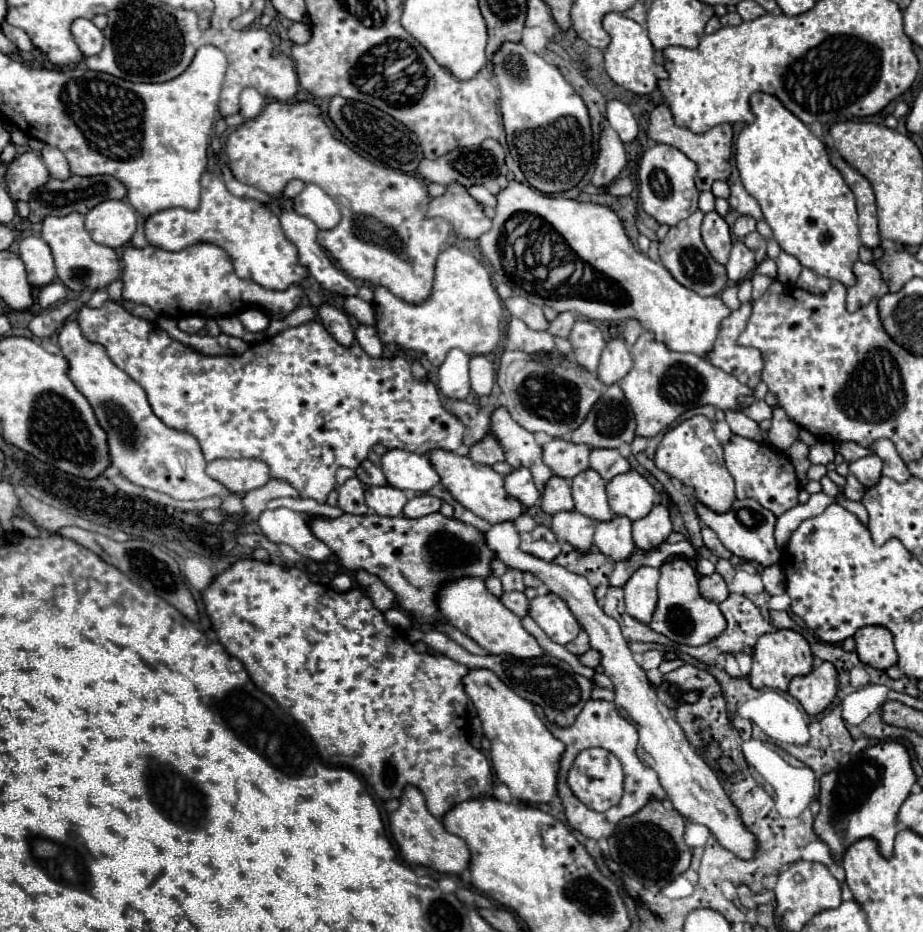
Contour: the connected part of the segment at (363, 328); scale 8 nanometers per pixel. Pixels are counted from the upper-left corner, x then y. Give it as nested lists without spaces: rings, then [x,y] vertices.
[[[358,325],[354,329],[354,335],[356,335],[356,343],[368,353],[368,355],[374,355],[374,357],[380,357],[382,355],[382,343],[376,335],[376,327],[368,327],[368,325]]]

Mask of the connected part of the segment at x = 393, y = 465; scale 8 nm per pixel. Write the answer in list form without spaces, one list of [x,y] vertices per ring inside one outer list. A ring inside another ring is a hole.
[[[406,449],[386,451],[382,457],[382,471],[390,485],[416,493],[426,493],[440,483],[440,475],[428,455],[418,455]]]

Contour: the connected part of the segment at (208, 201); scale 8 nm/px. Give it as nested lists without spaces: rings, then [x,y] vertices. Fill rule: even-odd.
[[[212,171],[202,175],[202,199],[198,209],[188,211],[182,207],[170,207],[158,211],[146,219],[144,229],[146,239],[166,251],[180,251],[200,241],[214,243],[230,255],[238,277],[250,279],[266,289],[284,291],[308,275],[306,269],[298,263],[296,247],[282,233],[280,217],[266,203],[234,197],[226,189],[222,177]]]

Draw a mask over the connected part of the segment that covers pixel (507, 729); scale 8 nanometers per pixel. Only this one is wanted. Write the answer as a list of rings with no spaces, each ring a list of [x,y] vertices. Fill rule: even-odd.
[[[470,669],[462,677],[462,685],[482,721],[484,735],[492,743],[492,767],[500,783],[508,785],[516,801],[548,803],[556,795],[558,759],[564,751],[564,743],[546,729],[542,719],[536,715],[534,705],[516,695],[494,671]]]

